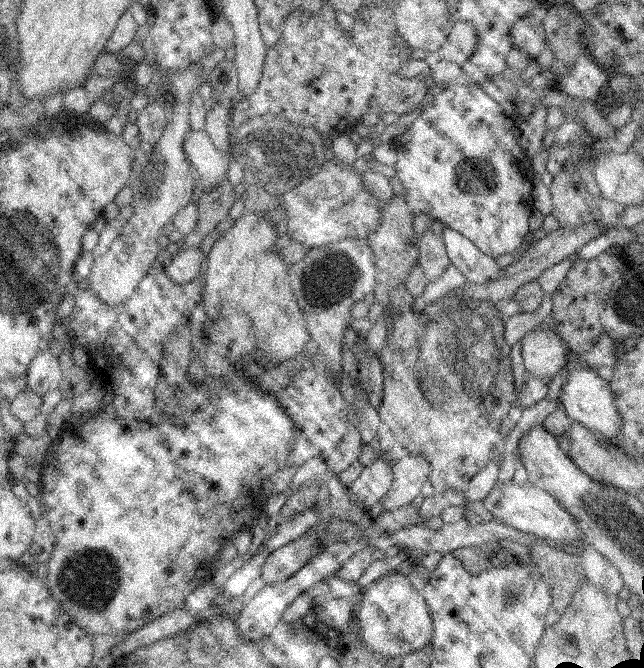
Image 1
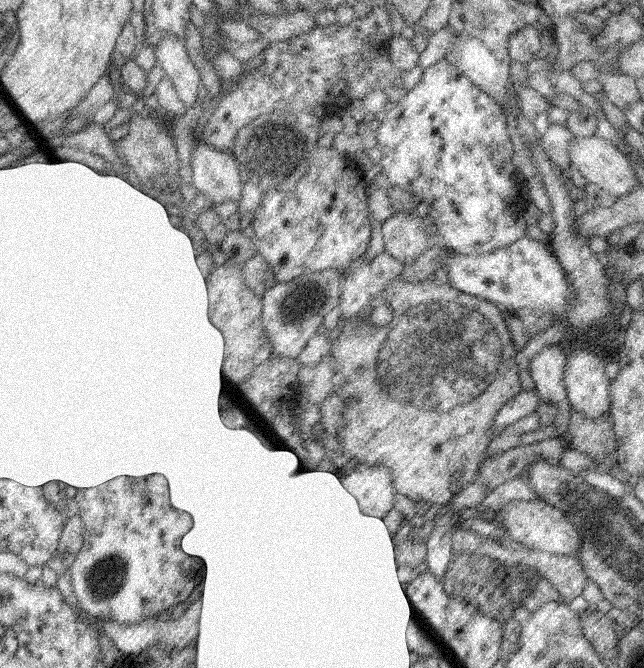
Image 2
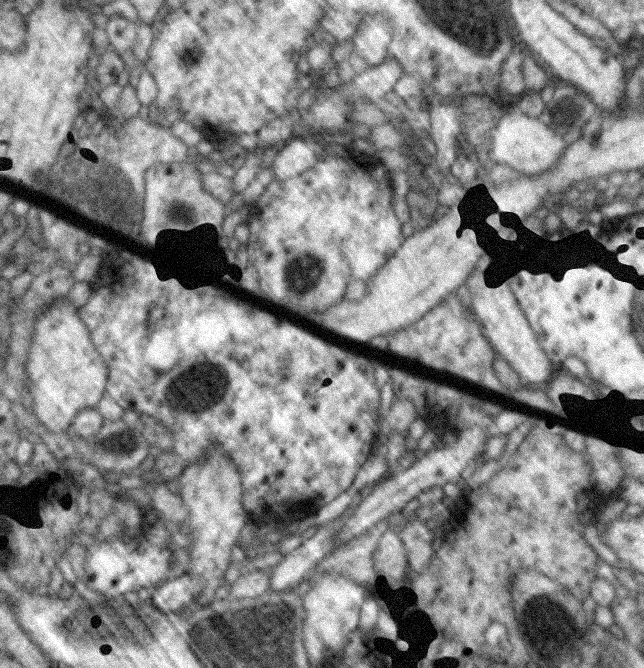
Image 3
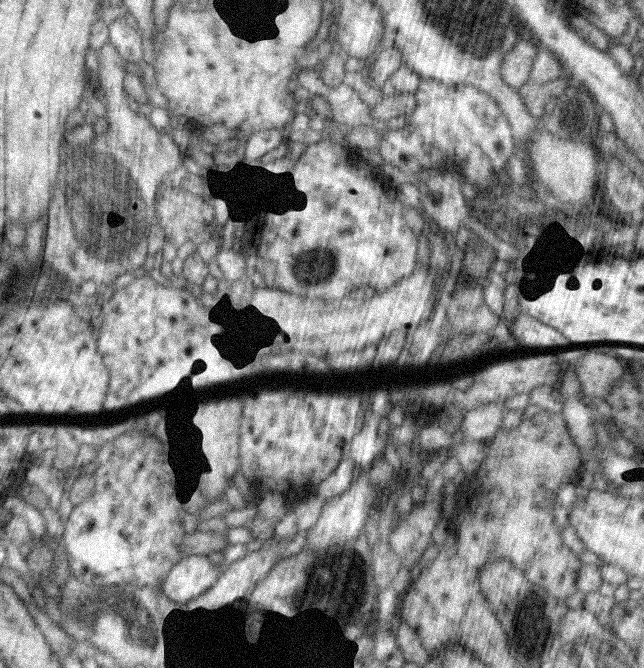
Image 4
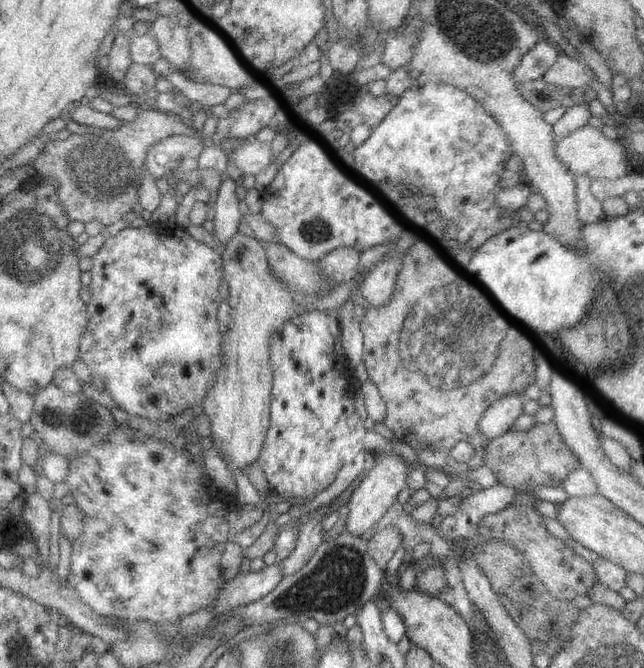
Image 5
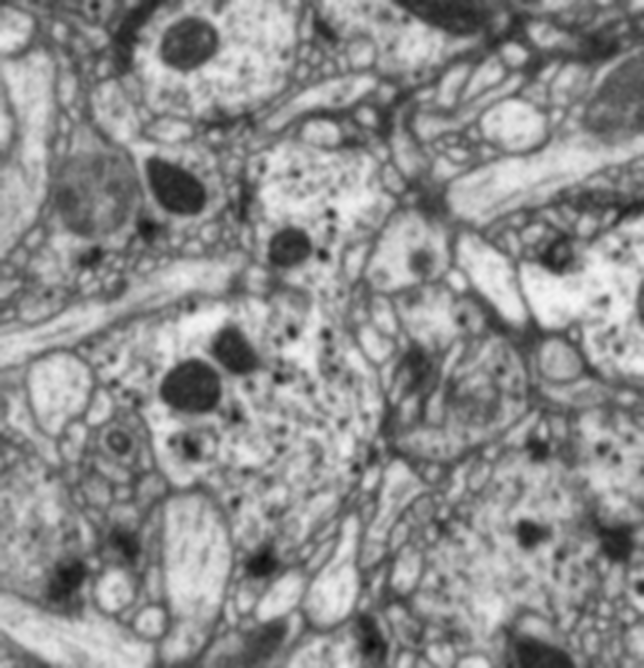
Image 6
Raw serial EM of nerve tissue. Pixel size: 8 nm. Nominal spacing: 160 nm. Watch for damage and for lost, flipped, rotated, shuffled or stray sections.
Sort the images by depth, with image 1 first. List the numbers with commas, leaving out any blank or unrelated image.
1, 2, 5, 4, 3, 6

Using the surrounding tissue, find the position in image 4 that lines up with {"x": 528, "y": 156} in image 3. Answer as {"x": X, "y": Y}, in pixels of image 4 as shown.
{"x": 540, "y": 169}

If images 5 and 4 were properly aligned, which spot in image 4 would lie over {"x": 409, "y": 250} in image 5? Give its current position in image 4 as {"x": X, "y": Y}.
{"x": 420, "y": 288}

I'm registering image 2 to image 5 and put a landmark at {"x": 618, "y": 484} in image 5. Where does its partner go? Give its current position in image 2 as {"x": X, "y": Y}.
{"x": 591, "y": 494}

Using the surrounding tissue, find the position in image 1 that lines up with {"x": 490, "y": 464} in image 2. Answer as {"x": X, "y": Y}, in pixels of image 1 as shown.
{"x": 498, "y": 463}

